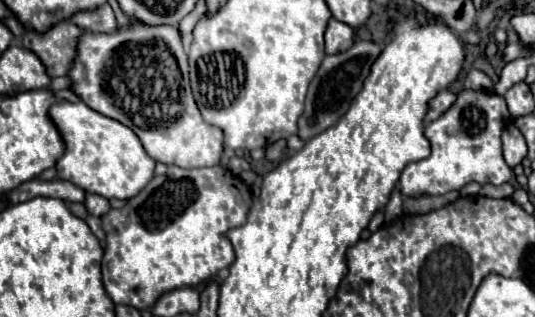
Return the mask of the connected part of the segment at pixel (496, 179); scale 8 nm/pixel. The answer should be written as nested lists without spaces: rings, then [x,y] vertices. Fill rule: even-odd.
[[[461,89],[457,93],[455,103],[435,121],[431,121],[429,125],[425,125],[425,137],[431,143],[431,153],[429,157],[409,163],[405,165],[405,169],[401,171],[399,177],[399,187],[403,191],[403,195],[443,195],[449,191],[459,191],[463,185],[477,181],[477,183],[493,183],[493,185],[501,185],[507,183],[513,177],[511,167],[507,167],[507,163],[501,157],[501,131],[503,125],[509,121],[509,111],[505,105],[505,99],[491,93],[491,91],[473,91],[473,89]]]

